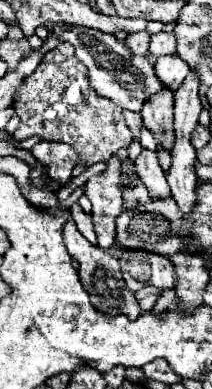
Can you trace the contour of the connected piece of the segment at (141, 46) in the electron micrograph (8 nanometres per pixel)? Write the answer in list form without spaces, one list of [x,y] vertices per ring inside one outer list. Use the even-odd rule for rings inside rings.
[[[146,31],[132,33],[126,37],[126,47],[132,51],[132,55],[146,55],[148,43],[150,43],[150,35]]]

